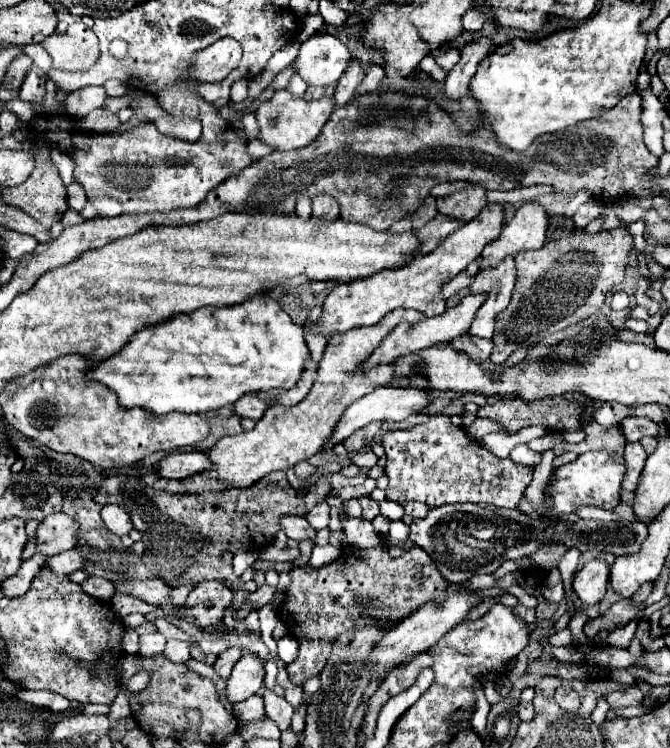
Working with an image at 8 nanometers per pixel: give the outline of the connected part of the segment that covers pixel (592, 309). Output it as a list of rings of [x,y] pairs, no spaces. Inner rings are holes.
[[[618,227],[612,231],[600,231],[592,237],[582,231],[574,231],[558,241],[546,243],[538,251],[516,255],[516,285],[510,305],[500,313],[500,317],[496,317],[492,361],[504,363],[518,347],[532,347],[546,335],[598,313],[606,293],[624,279],[632,245],[632,235],[624,227]]]

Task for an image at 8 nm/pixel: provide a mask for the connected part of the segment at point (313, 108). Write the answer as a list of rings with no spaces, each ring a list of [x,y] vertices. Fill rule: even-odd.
[[[278,89],[274,97],[266,103],[262,103],[256,109],[256,119],[258,119],[258,139],[272,147],[274,151],[292,151],[310,145],[318,135],[324,123],[328,121],[330,113],[334,111],[334,101],[332,97],[322,97],[316,101],[306,101],[304,97],[294,97],[286,89]]]

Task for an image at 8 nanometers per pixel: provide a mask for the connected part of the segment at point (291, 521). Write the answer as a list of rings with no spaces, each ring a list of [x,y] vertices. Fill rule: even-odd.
[[[286,515],[282,519],[282,531],[294,539],[294,541],[304,541],[304,539],[310,539],[310,541],[316,541],[316,531],[308,525],[308,521],[304,517],[292,517],[292,515]]]

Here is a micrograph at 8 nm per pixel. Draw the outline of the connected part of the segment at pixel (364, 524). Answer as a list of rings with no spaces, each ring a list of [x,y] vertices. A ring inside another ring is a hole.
[[[346,517],[346,519],[344,519],[344,533],[346,533],[348,545],[352,545],[352,547],[370,549],[370,547],[382,543],[382,537],[374,531],[372,523],[368,523],[368,521],[364,521],[364,519]]]

